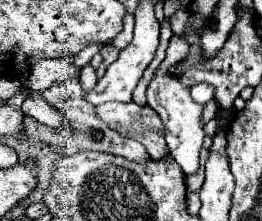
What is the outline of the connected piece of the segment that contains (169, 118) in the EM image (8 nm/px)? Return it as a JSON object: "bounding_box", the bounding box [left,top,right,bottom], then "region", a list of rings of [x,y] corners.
{"bounding_box":[148,35,204,175],"region":[[[174,35],[170,39],[166,59],[160,63],[160,67],[156,69],[156,73],[154,73],[154,77],[148,85],[148,105],[162,117],[162,123],[166,127],[168,151],[180,163],[180,167],[186,175],[194,173],[200,167],[200,147],[202,147],[202,141],[204,141],[204,129],[202,129],[202,123],[200,123],[202,105],[194,103],[194,99],[190,97],[190,89],[186,85],[182,85],[178,77],[166,77],[166,69],[170,69],[170,65],[176,65],[178,61],[186,59],[188,49],[190,49],[190,45],[182,37]]]}

